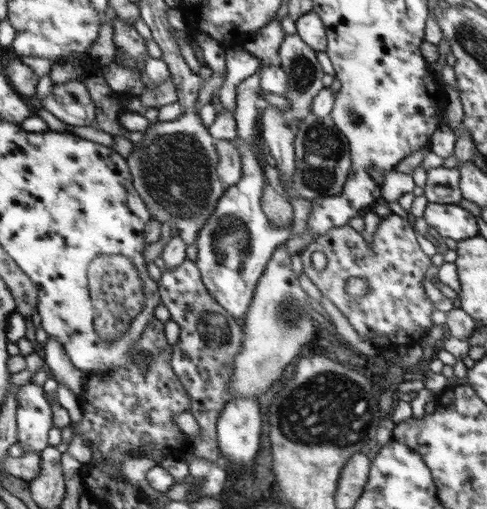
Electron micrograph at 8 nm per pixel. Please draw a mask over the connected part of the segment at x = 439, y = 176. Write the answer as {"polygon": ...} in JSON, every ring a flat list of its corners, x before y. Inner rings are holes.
{"polygon":[[429,169,426,171,425,187,422,195,427,202,438,204,457,204,462,198,458,188,459,171,453,169]]}

